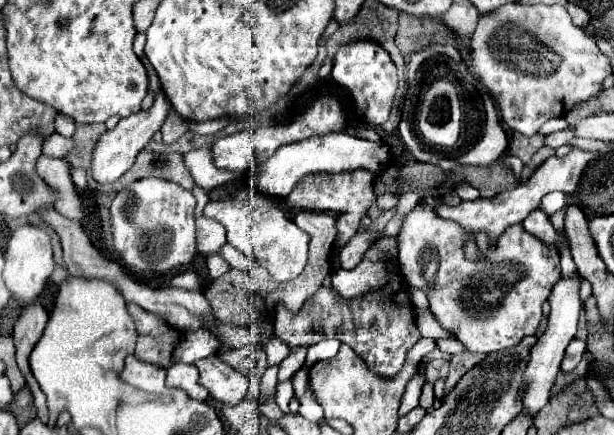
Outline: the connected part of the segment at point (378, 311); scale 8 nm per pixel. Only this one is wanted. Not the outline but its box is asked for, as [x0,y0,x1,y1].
[286,274,420,378]

